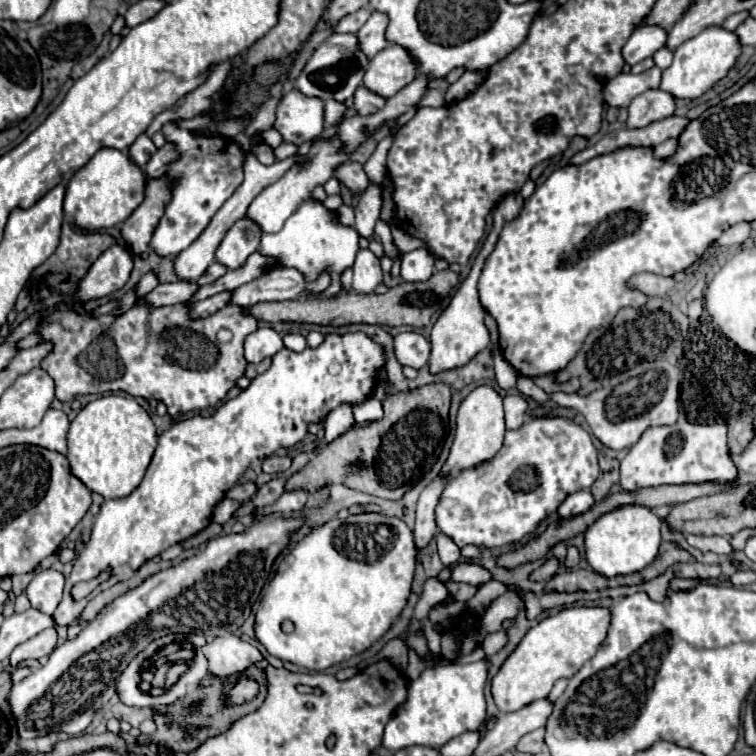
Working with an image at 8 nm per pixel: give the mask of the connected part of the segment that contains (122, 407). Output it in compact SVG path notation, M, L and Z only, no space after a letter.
M102 396L86 404L70 422L68 462L72 474L92 492L104 498L128 496L144 478L156 448L156 428L148 412L126 396Z

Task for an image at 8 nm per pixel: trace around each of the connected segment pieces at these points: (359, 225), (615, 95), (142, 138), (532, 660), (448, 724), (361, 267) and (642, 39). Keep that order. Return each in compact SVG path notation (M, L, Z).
M370 184L364 192L364 196L360 198L358 206L356 206L356 232L364 238L372 238L374 236L374 224L380 218L380 186Z
M658 66L642 72L642 74L618 74L614 78L610 78L604 84L604 100L608 106L628 106L630 100L638 94L642 94L644 90L650 88L658 88L662 80L662 70Z
M146 132L140 134L140 136L136 138L136 142L128 148L130 160L132 160L136 166L140 166L140 168L146 166L148 158L150 158L154 152L156 152L156 146L154 146L154 142L150 140L150 136L148 136Z
M568 608L530 628L492 678L492 698L498 710L514 712L538 698L546 698L554 682L566 676L566 666L580 670L596 654L598 644L606 638L608 626L608 608Z
M454 662L454 664L434 664L420 672L416 680L408 680L406 702L398 706L394 716L388 720L382 746L388 750L402 750L408 746L430 746L440 748L450 738L464 732L478 732L486 722L486 686L488 662Z
M360 250L358 252L352 270L354 270L354 282L352 282L354 292L370 294L382 282L380 260L370 250Z
M638 26L634 34L622 46L622 58L626 64L638 64L644 58L652 56L666 44L666 30L658 26Z

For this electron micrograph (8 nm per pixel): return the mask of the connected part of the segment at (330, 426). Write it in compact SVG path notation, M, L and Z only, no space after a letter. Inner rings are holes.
M338 406L334 408L328 418L326 418L326 434L324 434L324 442L332 442L334 438L338 438L340 434L344 434L346 430L350 430L350 426L354 424L352 418L352 406Z

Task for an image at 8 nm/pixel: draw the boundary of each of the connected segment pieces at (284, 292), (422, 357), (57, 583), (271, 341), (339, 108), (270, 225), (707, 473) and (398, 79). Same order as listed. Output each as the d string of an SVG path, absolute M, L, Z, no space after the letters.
M274 268L264 272L254 282L248 282L230 292L230 304L240 308L250 308L258 302L280 302L296 300L306 290L310 294L320 294L330 284L330 276L324 272L316 282L306 282L298 270Z
M402 332L394 336L394 356L402 366L422 368L430 358L430 342L416 332Z
M44 570L38 572L28 588L26 588L26 596L32 604L32 608L52 616L52 612L56 610L60 598L62 598L62 588L64 588L64 576L58 570Z
M264 326L264 328L258 328L256 332L252 332L252 334L246 336L244 356L246 356L248 362L258 364L260 360L264 360L268 356L274 356L282 348L284 348L284 344L282 344L280 334L274 332L272 328Z
M328 100L326 104L324 104L326 108L324 108L324 112L326 112L326 122L328 124L338 124L338 122L342 122L342 118L344 118L344 112L346 112L346 106L342 104L342 102L336 102L336 100Z
M336 136L324 140L324 142L316 142L310 152L308 152L308 158L310 162L304 162L304 164L294 164L278 182L266 186L254 200L252 204L248 206L246 210L246 218L250 218L254 224L260 226L262 232L278 232L282 230L286 218L290 214L294 214L294 210L300 206L300 202L304 200L310 200L312 198L312 190L318 186L318 184L324 184L328 178L334 176L334 166L342 164L348 160L346 154L340 152L342 148L342 142L338 142Z
M678 404L678 418L672 426L654 426L628 450L620 462L620 486L628 492L660 484L730 484L738 472L730 458L726 424L690 424Z
M388 44L370 60L362 82L370 92L390 98L408 86L416 78L416 72L418 68L414 66L410 54L402 46Z

